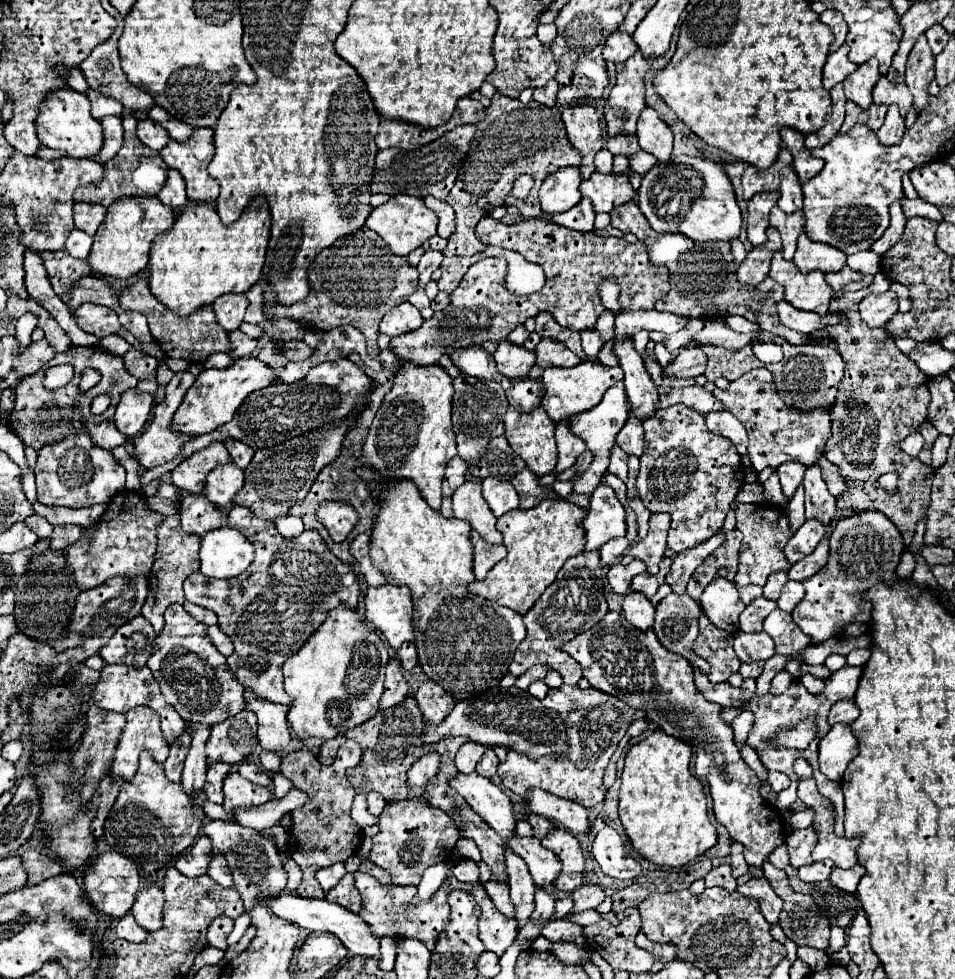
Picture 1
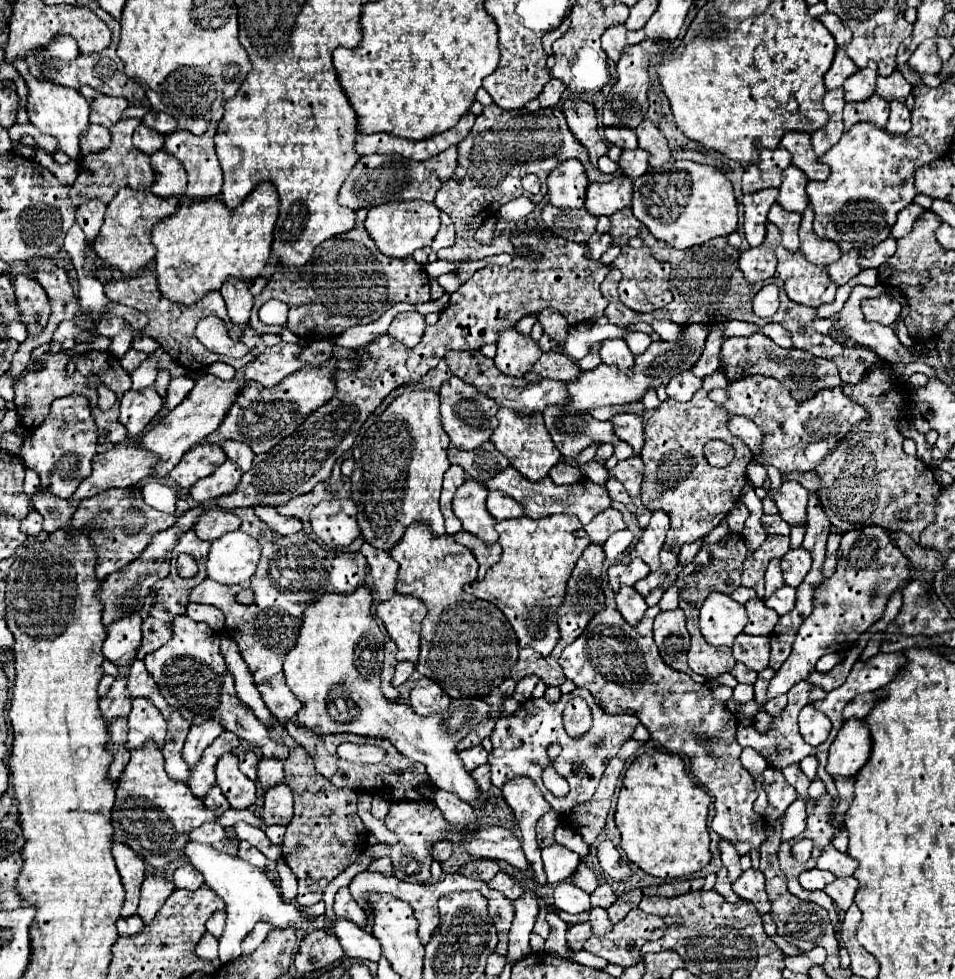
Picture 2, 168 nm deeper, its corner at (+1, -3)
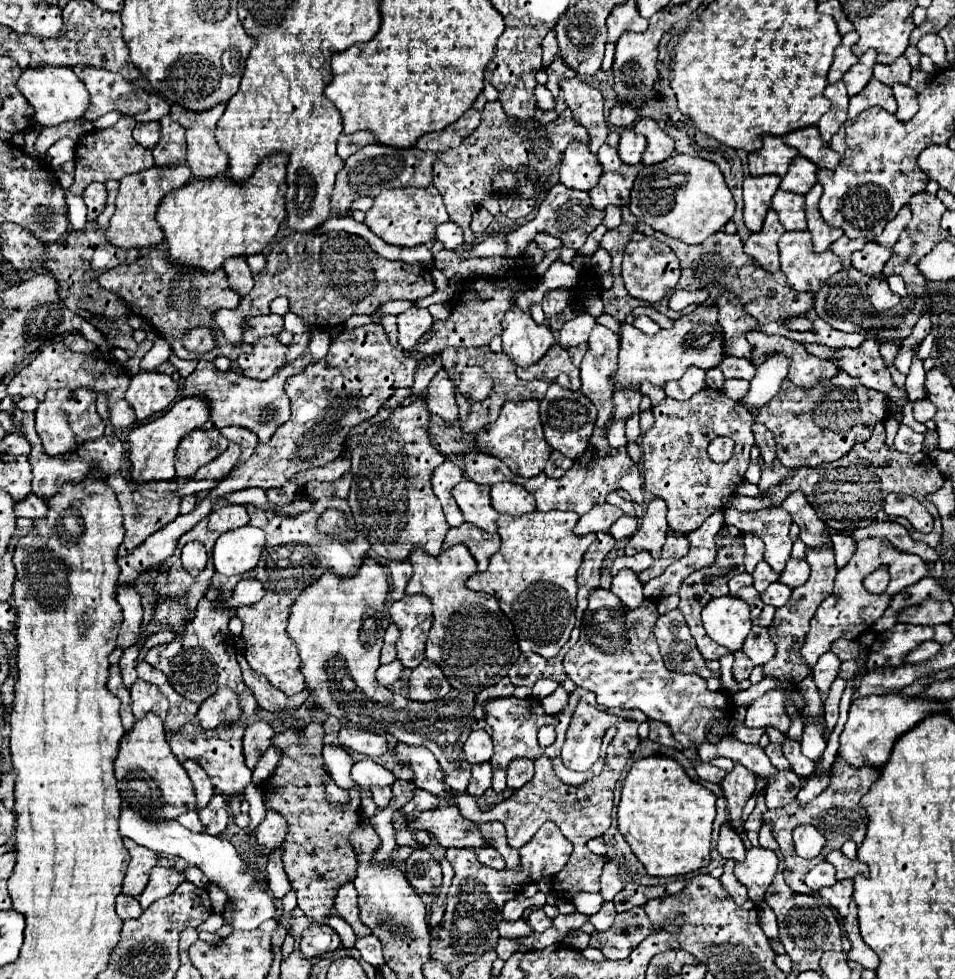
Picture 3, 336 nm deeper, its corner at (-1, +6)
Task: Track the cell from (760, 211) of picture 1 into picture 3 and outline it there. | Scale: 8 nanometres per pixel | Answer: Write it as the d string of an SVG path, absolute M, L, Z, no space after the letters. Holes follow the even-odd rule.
M760 175L744 179L744 223L756 233L762 229L764 217L770 209L770 199L778 191L780 177L776 175Z

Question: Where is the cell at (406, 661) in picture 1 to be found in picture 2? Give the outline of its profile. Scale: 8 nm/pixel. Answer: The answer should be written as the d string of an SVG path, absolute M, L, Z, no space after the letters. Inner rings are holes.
M398 662L398 666L396 666L396 674L394 674L394 678L392 678L392 684L394 684L394 686L404 684L404 682L412 676L412 672L414 672L414 664Z

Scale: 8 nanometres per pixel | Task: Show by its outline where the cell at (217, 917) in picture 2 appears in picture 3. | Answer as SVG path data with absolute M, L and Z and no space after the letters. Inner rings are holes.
M208 885L208 893L210 893L212 909L218 911L218 913L222 913L224 907L226 907L226 899L228 899L228 895L226 895L224 891L220 891L218 887L214 887L214 885Z

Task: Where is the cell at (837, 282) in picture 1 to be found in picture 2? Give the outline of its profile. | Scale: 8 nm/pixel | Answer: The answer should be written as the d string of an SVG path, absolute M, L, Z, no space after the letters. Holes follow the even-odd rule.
M858 250L844 252L844 254L840 256L840 260L832 262L832 264L828 266L828 274L830 274L830 278L832 278L838 286L846 284L846 282L848 282L850 278L854 278L858 272L860 272L860 266L858 266Z

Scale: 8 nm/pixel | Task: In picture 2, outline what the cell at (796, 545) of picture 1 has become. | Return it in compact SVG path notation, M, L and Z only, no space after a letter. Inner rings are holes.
M790 550L786 552L786 556L782 558L782 572L784 572L784 584L796 588L804 576L808 574L812 562L810 562L810 554L806 554L806 550Z

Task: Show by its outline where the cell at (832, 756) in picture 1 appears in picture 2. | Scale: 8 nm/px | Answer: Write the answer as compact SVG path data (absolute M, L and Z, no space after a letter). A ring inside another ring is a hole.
M848 718L828 754L828 774L832 776L856 776L868 762L872 750L870 730L864 720Z

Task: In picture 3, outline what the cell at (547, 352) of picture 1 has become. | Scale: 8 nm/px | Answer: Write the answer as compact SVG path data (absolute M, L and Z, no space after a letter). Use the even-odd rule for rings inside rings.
M552 345L548 349L548 353L538 363L534 363L526 369L518 367L516 373L524 381L542 379L542 381L548 381L548 383L552 383L560 373L566 373L570 377L570 389L572 391L580 389L580 371L578 371L578 367L572 365L568 351L560 345Z

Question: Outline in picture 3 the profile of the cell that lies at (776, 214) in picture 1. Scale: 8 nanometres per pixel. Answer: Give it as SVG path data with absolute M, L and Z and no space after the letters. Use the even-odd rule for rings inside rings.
M776 191L772 197L772 209L778 213L780 223L786 231L804 231L806 229L806 217L804 217L804 195L788 193L788 191Z

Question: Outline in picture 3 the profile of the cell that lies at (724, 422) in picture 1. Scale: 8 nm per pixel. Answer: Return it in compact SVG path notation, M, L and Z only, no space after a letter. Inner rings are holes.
M746 533L744 535L744 547L746 547L746 571L752 573L754 567L762 561L764 541L760 541L760 537L754 537L754 533Z

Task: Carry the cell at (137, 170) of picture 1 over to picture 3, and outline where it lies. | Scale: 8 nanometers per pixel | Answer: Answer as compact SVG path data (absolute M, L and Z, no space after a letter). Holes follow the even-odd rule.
M122 117L116 125L108 129L96 129L84 135L82 141L78 141L80 145L76 145L76 175L74 175L74 185L70 187L70 193L82 195L84 189L94 181L100 181L100 183L106 183L108 179L120 181L124 175L140 173L144 169L154 167L152 151L138 145L132 137L134 125L136 125L134 117Z

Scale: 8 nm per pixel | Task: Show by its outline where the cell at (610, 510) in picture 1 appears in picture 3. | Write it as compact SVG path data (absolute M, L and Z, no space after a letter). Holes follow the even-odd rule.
M610 503L604 505L596 505L592 511L588 511L586 515L580 517L580 521L574 527L576 535L586 535L586 533L600 533L600 531L608 531L612 527L612 523L622 517L622 509L614 507Z

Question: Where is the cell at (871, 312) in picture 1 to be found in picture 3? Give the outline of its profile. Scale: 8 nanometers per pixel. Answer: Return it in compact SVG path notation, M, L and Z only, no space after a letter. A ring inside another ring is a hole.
M872 279L868 283L868 297L876 311L888 311L900 303L900 295L896 295L886 281L878 281L878 279Z

